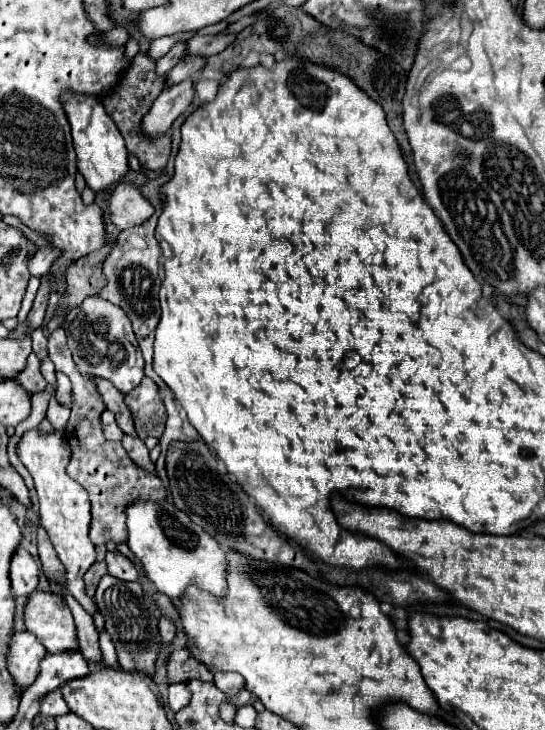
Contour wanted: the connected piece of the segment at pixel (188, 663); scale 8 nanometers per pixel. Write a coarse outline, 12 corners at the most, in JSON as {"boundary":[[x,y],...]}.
{"boundary":[[187,649],[171,653],[167,681],[213,681],[213,673]]}

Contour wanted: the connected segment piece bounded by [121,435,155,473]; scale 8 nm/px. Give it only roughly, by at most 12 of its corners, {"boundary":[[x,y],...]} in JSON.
{"boundary":[[123,435],[121,443],[139,467],[155,473],[149,449],[137,435]]}

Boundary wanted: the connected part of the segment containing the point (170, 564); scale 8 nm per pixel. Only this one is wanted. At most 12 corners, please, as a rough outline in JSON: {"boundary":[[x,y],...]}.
{"boundary":[[171,499],[125,513],[161,593],[227,593],[225,551]]}

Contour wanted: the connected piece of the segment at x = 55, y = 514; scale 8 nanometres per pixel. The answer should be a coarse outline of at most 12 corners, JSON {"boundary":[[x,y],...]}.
{"boundary":[[25,431],[17,457],[35,481],[39,523],[67,591],[95,613],[91,503],[65,467],[65,435]]}

